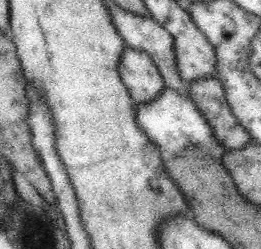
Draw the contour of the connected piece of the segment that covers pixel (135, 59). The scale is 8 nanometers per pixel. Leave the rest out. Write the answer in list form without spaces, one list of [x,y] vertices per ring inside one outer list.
[[[124,45],[116,65],[119,79],[135,103],[148,103],[164,89],[156,65],[145,51]]]

